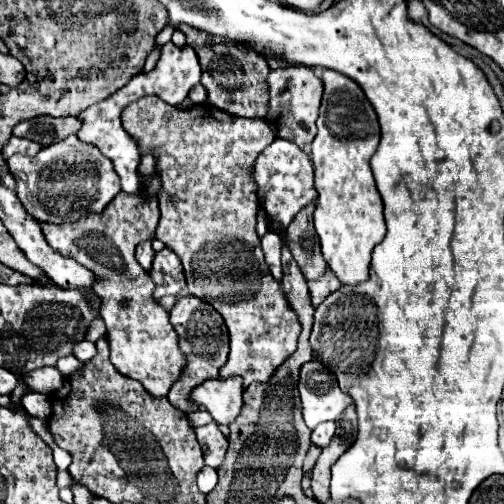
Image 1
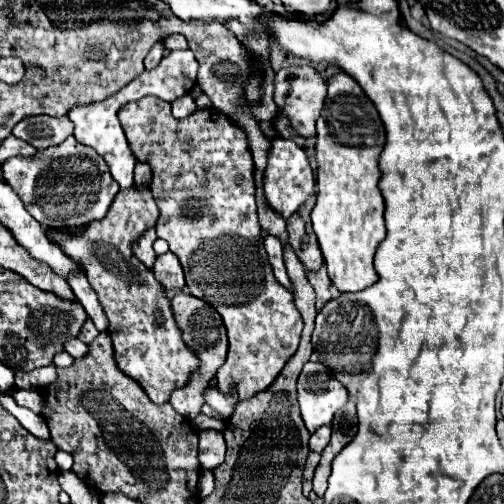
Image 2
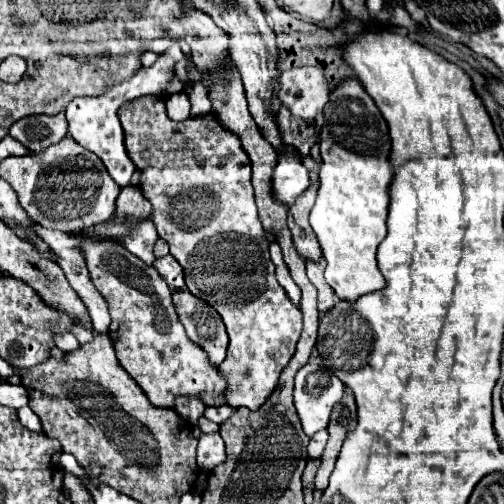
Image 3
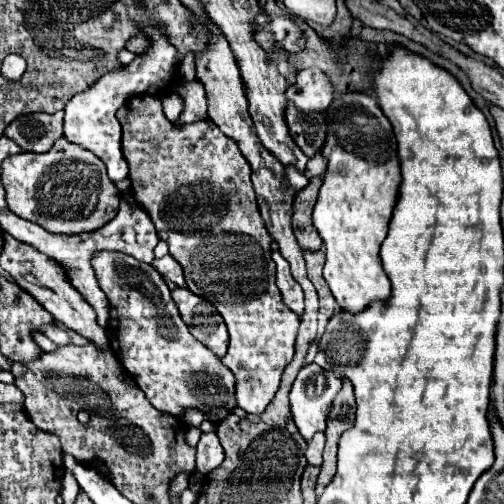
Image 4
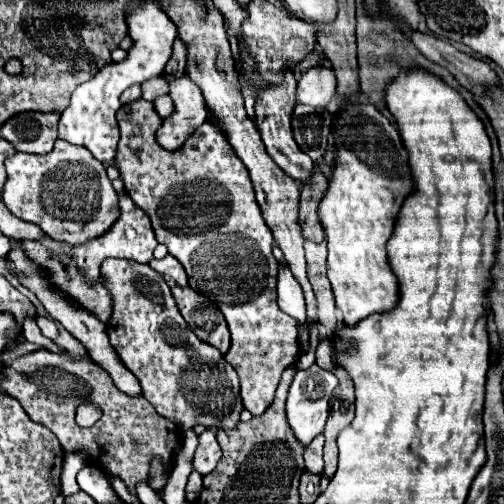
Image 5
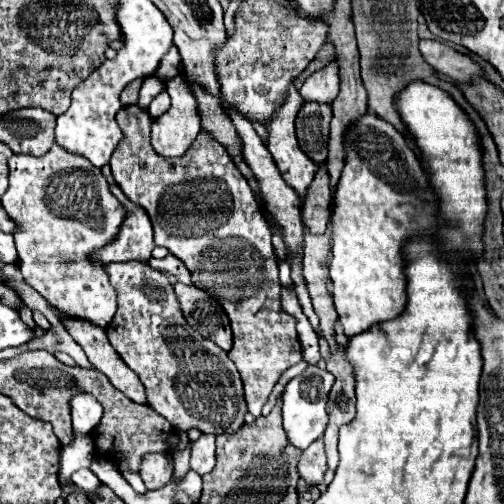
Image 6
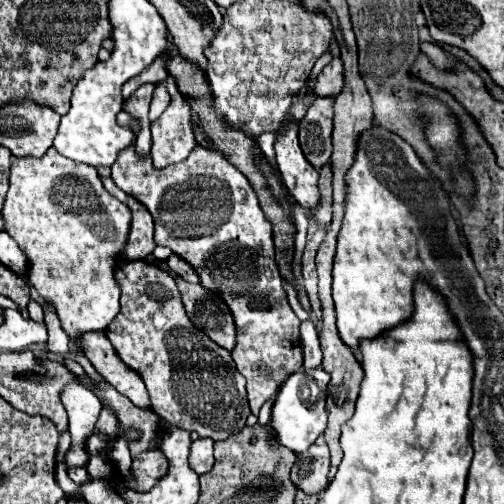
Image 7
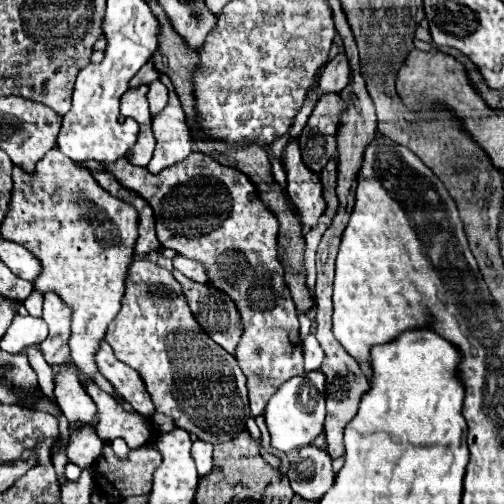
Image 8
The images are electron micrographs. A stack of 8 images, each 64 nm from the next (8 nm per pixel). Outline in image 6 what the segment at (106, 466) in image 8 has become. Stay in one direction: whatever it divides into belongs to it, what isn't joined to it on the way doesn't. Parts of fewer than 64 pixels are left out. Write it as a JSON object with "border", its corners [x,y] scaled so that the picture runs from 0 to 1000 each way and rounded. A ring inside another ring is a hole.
{"border":[[[286,905],[286,921],[278,925],[278,944],[294,972],[325,968],[341,952],[341,909],[337,905]]]}

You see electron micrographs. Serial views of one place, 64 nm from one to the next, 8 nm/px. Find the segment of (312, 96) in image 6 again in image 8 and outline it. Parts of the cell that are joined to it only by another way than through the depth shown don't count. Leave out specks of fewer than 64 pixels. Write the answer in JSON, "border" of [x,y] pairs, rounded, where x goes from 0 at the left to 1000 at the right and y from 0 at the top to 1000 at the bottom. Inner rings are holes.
{"border":[[[675,103],[663,119],[655,119],[635,151],[635,183],[639,187],[651,187],[651,183],[679,183],[687,171],[690,171],[690,159],[694,159],[694,131],[690,131],[690,119],[687,111]]]}

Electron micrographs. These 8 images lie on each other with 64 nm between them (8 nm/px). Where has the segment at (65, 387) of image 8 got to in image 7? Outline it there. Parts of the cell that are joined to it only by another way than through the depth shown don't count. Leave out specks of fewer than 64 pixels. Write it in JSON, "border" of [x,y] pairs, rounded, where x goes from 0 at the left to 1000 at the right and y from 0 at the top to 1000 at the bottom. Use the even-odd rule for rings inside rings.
{"border":[[[155,762],[127,770],[123,798],[139,829],[139,865],[143,865],[143,885],[127,905],[131,929],[171,925],[179,913],[171,893],[171,873],[187,861],[183,853],[202,817],[202,802],[175,770]]]}

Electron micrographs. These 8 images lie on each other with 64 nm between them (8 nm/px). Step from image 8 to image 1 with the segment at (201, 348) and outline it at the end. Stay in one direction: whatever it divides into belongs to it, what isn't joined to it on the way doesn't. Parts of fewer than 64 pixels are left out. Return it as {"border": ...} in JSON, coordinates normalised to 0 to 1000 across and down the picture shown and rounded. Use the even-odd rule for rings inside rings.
{"border":[[[238,381],[202,425],[183,421],[131,444],[79,440],[79,452],[103,492],[198,548],[198,563],[183,575],[202,591],[198,627],[214,647],[210,671],[226,730],[282,758],[302,786],[329,786],[365,730],[365,706],[353,690],[349,659],[333,639],[333,619],[302,591],[306,563],[294,540],[286,540],[266,512],[266,492],[306,472],[313,429],[313,397],[278,397],[278,389]]]}

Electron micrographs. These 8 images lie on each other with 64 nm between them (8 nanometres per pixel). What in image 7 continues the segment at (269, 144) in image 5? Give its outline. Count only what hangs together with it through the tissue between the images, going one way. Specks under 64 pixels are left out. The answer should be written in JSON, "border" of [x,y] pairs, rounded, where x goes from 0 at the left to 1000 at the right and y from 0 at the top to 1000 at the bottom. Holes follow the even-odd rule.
{"border":[[[567,242],[560,250],[560,262],[548,266],[544,298],[563,369],[611,425],[611,413],[627,405],[631,337],[603,313],[591,286],[591,250],[583,242]]]}

